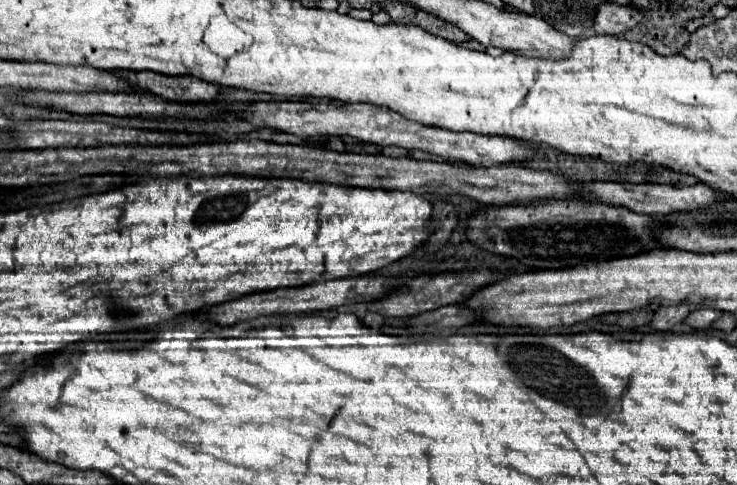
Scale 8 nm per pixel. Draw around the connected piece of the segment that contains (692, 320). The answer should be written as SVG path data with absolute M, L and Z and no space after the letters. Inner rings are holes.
M699 307L699 309L693 309L683 323L689 325L689 327L693 327L693 329L703 331L703 329L709 329L711 323L717 317L721 317L721 311L713 311L713 309L707 309L707 307Z

